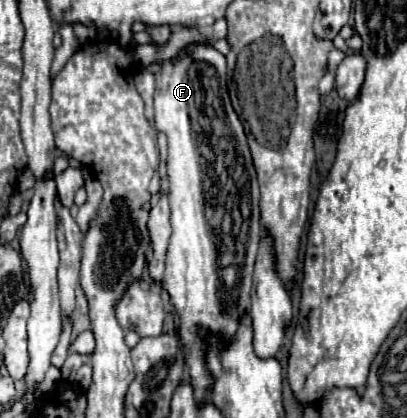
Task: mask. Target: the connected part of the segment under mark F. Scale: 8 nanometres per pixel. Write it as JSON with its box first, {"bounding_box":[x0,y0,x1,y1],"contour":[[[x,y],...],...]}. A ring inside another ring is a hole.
{"bounding_box":[155,45,261,401],"contour":[[[193,45],[189,55],[163,63],[157,75],[155,89],[155,127],[169,139],[169,201],[171,201],[171,225],[173,233],[169,239],[165,277],[171,303],[181,317],[179,339],[187,347],[187,367],[189,381],[195,389],[197,401],[209,397],[211,375],[205,369],[205,345],[197,335],[197,325],[207,331],[223,335],[227,343],[235,333],[241,315],[251,307],[249,291],[253,279],[253,263],[257,255],[259,235],[261,235],[261,213],[259,213],[259,185],[257,173],[247,147],[247,137],[243,123],[239,127],[237,113],[231,107],[227,91],[227,65],[225,55],[217,53],[211,45]]]}

